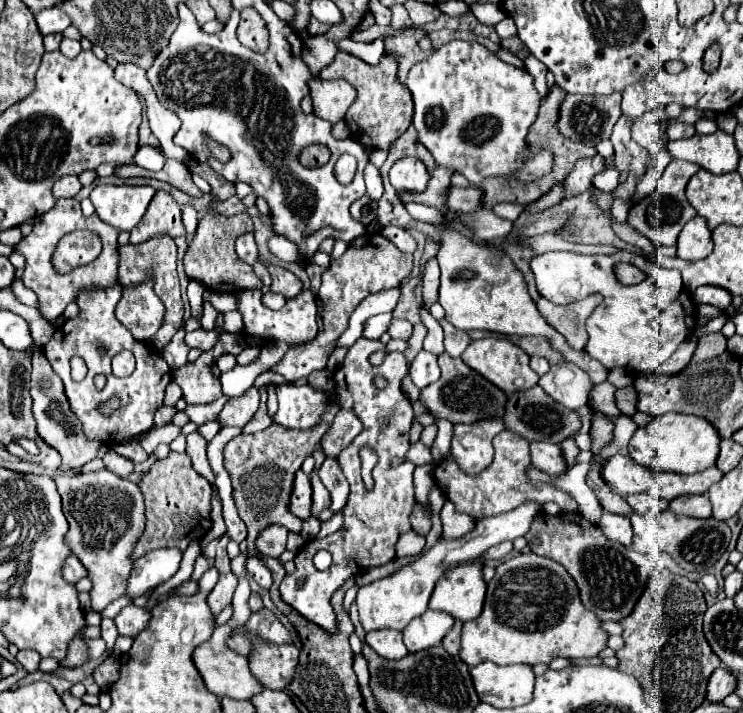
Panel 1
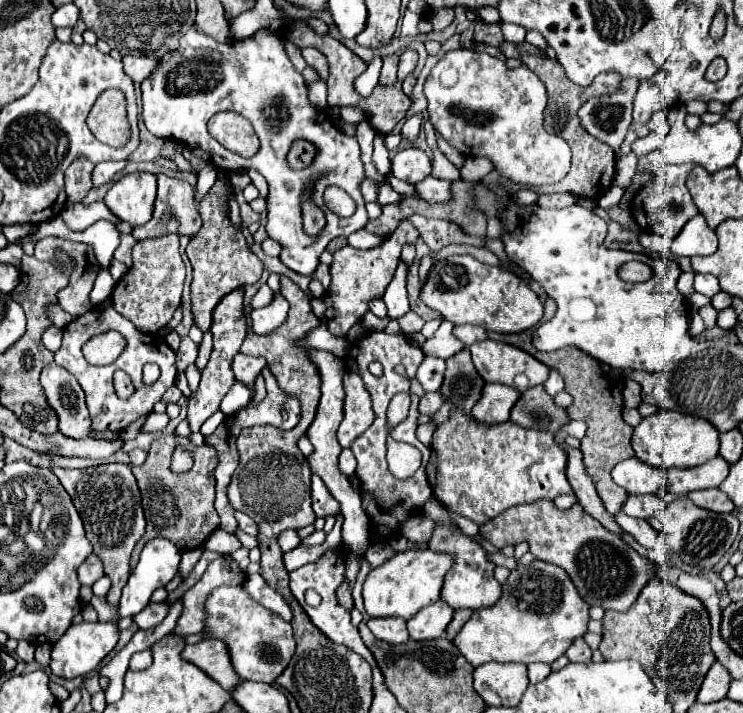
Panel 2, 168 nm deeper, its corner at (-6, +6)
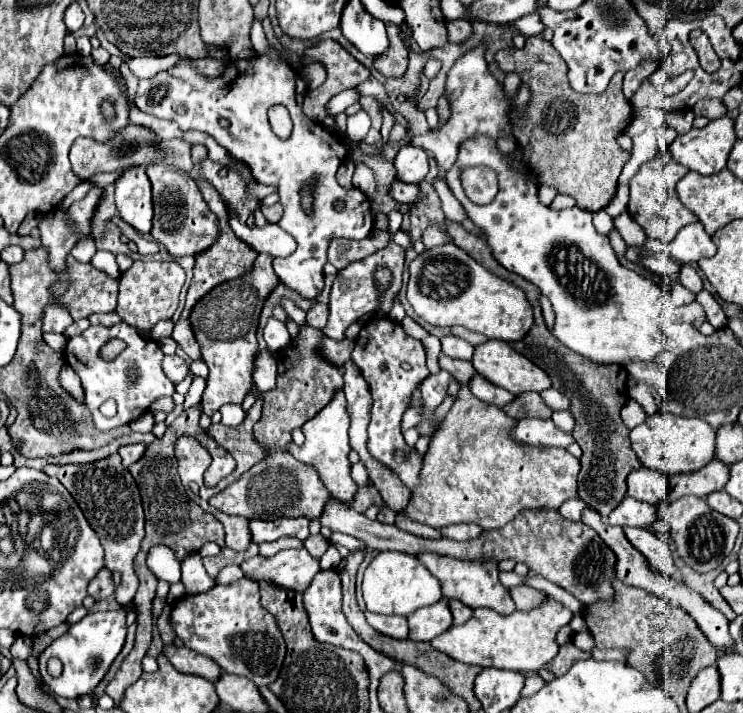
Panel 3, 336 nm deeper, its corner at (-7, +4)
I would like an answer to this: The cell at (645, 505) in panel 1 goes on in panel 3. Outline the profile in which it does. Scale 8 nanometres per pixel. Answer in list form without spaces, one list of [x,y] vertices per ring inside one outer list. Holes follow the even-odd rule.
[[[625,497],[609,515],[609,523],[619,527],[651,527],[655,519],[655,507],[631,497]]]

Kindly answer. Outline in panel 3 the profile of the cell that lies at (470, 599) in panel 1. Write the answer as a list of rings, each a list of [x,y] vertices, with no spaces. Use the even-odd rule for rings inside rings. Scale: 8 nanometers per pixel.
[[[419,553],[417,559],[439,579],[445,599],[459,599],[471,609],[489,607],[489,609],[495,609],[497,613],[503,613],[503,615],[515,611],[515,603],[511,599],[509,589],[505,589],[499,581],[497,563],[491,563],[491,561],[463,563],[459,559],[451,559],[451,557],[443,557],[443,555],[435,555],[435,553]]]

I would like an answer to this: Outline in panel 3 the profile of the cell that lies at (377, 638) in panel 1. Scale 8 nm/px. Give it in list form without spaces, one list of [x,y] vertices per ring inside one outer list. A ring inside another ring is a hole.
[[[365,611],[367,623],[375,629],[381,631],[387,637],[393,639],[407,639],[407,619],[405,617],[387,617],[387,615],[377,615],[371,611]]]

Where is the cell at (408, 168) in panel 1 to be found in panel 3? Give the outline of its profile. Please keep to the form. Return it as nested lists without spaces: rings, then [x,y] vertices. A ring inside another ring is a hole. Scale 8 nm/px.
[[[403,145],[395,155],[397,179],[403,183],[421,183],[429,173],[427,153],[415,145]]]

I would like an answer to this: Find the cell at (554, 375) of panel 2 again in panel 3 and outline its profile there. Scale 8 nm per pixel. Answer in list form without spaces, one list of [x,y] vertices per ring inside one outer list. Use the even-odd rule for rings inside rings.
[[[547,389],[547,391],[541,391],[541,397],[543,397],[543,401],[547,403],[547,407],[551,409],[551,411],[565,411],[565,409],[569,409],[569,399],[563,395],[563,393],[559,393],[557,389]]]

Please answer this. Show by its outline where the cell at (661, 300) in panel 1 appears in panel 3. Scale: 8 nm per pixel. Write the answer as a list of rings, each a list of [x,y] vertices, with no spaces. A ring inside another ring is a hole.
[[[475,135],[471,139],[465,139],[459,145],[459,157],[455,163],[455,171],[449,171],[447,187],[457,197],[457,201],[463,205],[467,219],[473,221],[473,225],[485,233],[485,243],[493,251],[493,257],[511,273],[521,275],[523,279],[531,281],[535,287],[539,287],[541,295],[545,295],[555,311],[555,327],[553,335],[565,345],[571,347],[575,353],[595,361],[595,363],[617,363],[623,361],[651,361],[661,351],[669,349],[673,345],[675,327],[679,323],[673,323],[673,303],[671,295],[663,293],[661,287],[657,287],[651,279],[645,279],[637,275],[635,271],[623,267],[609,243],[609,239],[603,239],[603,235],[597,235],[591,213],[583,211],[579,207],[555,211],[545,207],[537,197],[537,183],[531,177],[531,173],[525,167],[513,167],[509,155],[501,153],[495,145],[495,141],[487,135]],[[471,165],[485,165],[497,171],[499,177],[499,193],[495,199],[487,205],[475,205],[463,195],[463,187],[459,183],[459,171],[461,167]]]

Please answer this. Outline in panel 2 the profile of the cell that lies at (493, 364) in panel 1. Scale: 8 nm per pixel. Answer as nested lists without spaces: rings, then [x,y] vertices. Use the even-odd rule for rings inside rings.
[[[484,339],[484,341],[474,343],[470,347],[470,353],[472,353],[474,367],[484,377],[486,383],[513,385],[520,393],[523,393],[530,387],[534,387],[534,385],[542,385],[546,381],[546,377],[548,377],[548,371],[550,371],[546,365],[542,365],[530,353],[526,353],[526,351],[514,347],[514,345],[492,341],[492,339]]]

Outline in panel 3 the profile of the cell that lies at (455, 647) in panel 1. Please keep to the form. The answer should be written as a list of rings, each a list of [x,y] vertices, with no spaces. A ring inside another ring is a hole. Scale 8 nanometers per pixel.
[[[451,599],[449,607],[451,607],[451,613],[453,613],[453,625],[463,625],[465,621],[469,621],[473,617],[473,609],[463,605],[457,599]]]

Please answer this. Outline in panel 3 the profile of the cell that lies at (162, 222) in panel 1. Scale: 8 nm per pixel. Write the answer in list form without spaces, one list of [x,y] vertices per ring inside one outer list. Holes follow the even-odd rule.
[[[149,165],[147,177],[153,185],[153,231],[151,237],[157,243],[163,243],[169,257],[195,257],[201,251],[209,249],[219,237],[219,221],[215,213],[207,207],[197,183],[189,177],[189,173],[167,167],[167,165]]]

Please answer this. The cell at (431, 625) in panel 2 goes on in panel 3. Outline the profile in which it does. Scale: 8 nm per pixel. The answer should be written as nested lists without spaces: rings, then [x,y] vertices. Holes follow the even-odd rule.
[[[445,599],[433,603],[431,607],[415,611],[413,615],[407,617],[407,621],[409,621],[409,637],[413,641],[431,641],[453,625],[453,617]]]

